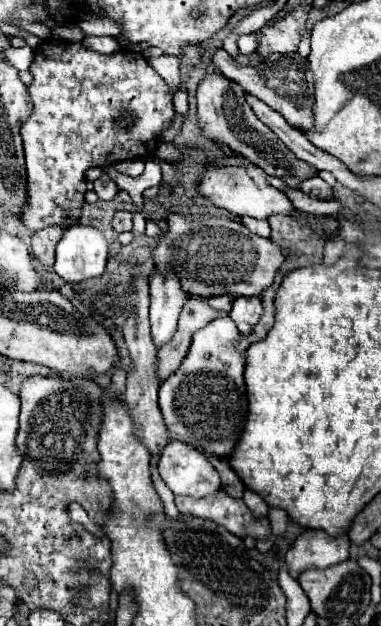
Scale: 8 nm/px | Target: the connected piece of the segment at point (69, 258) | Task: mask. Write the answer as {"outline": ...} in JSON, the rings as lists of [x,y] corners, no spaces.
{"outline":[[[72,224],[72,228],[64,230],[64,236],[56,246],[54,270],[66,282],[80,282],[100,276],[106,270],[106,260],[106,236],[94,226]]]}

